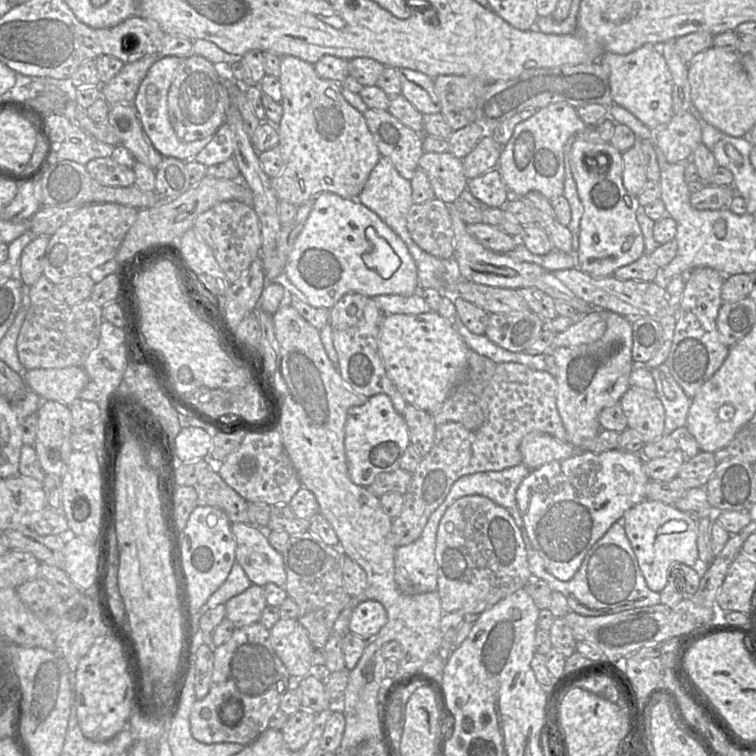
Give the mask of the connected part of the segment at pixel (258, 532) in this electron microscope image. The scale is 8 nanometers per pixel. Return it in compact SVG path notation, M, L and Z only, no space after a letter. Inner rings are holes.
M231 523L236 541L235 559L254 585L274 583L283 587L286 572L281 553L269 543L264 529L244 523Z

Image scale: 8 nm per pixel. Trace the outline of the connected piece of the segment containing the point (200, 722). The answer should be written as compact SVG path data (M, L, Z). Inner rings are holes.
M259 622L235 629L232 637L213 653L210 690L192 706L191 733L197 741L205 744L249 745L269 728L271 717L279 710L281 698L289 689L290 674L272 647L269 630ZM230 699L237 699L243 706L243 717L235 726L225 725L220 718L222 706Z

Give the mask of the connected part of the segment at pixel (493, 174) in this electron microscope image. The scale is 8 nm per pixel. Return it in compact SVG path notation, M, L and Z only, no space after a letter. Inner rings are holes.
M497 169L469 179L466 190L487 207L502 207L510 199L509 191Z

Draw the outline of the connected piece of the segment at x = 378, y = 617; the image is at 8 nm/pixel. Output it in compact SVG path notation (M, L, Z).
M376 600L359 603L353 610L349 621L350 633L364 640L372 639L387 623L387 612Z

